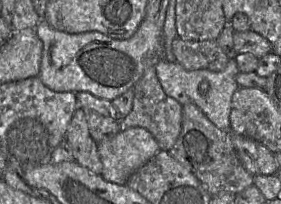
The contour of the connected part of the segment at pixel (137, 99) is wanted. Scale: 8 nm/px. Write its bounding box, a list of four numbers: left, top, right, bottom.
[120,64,182,151]

